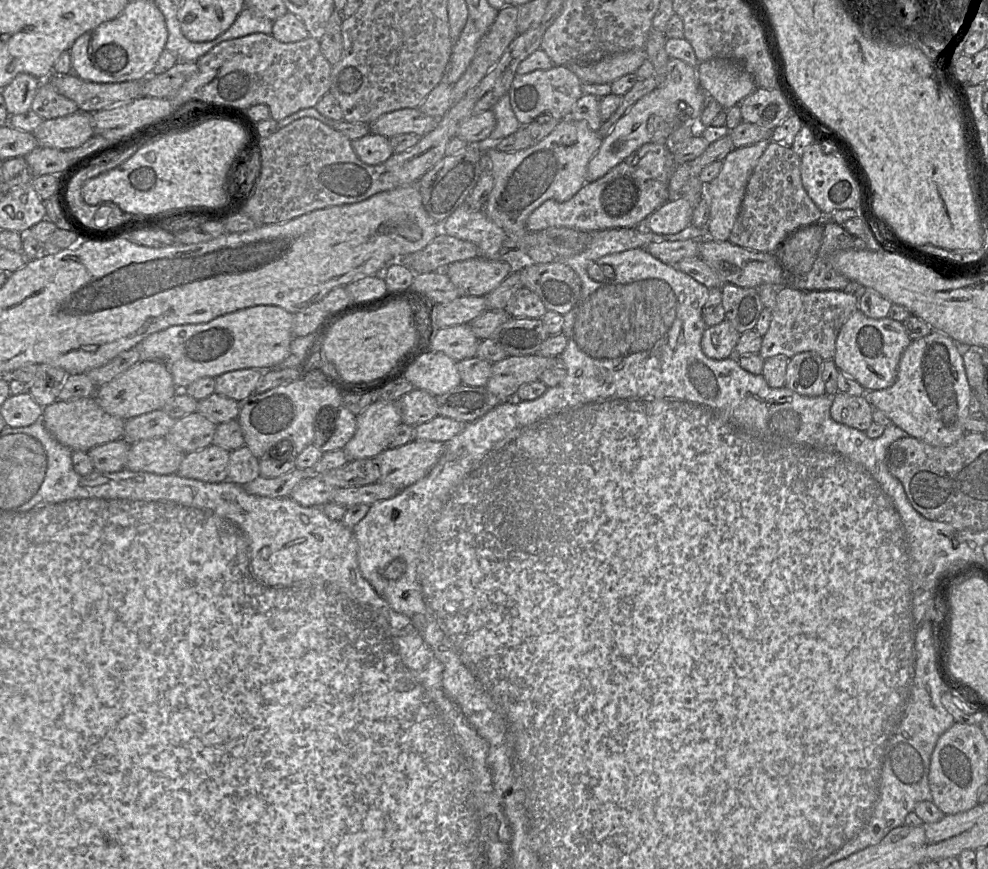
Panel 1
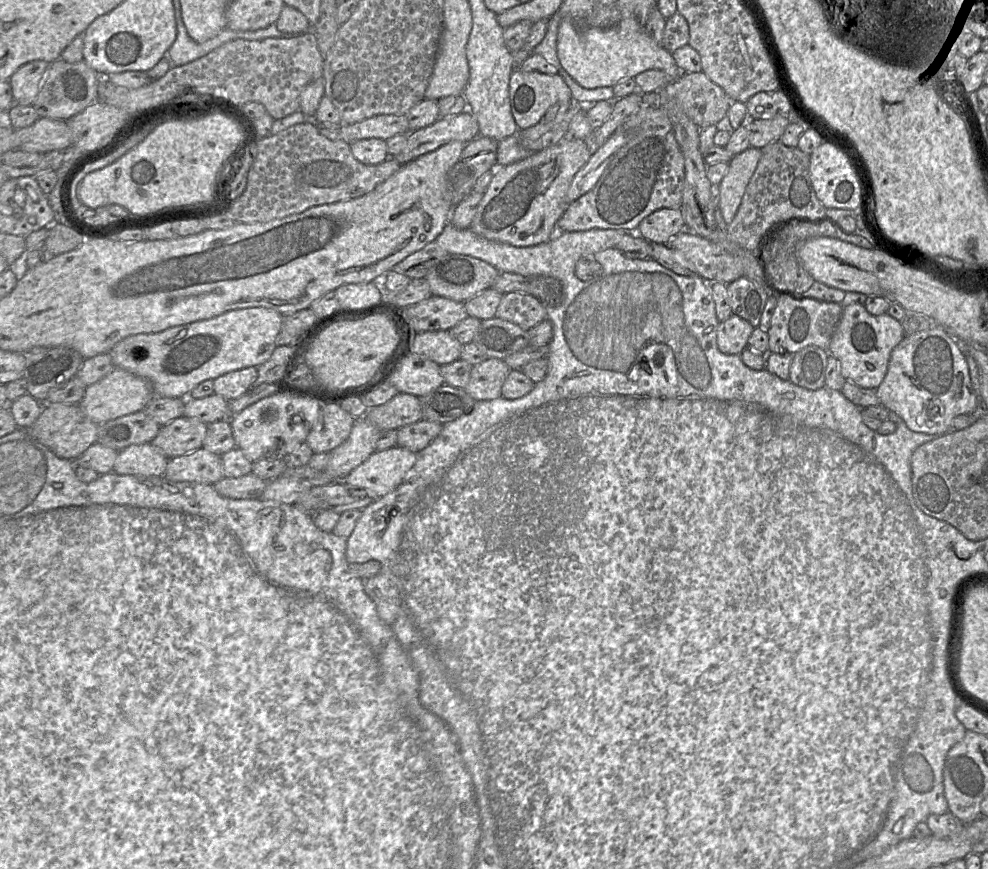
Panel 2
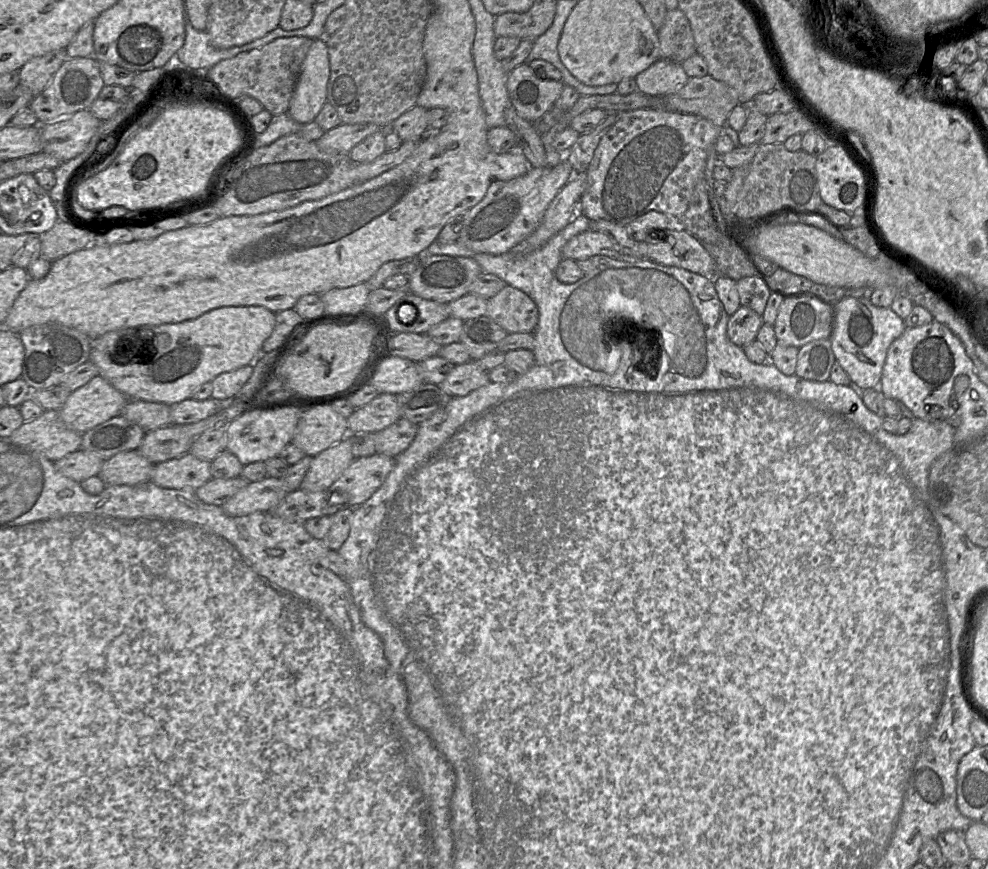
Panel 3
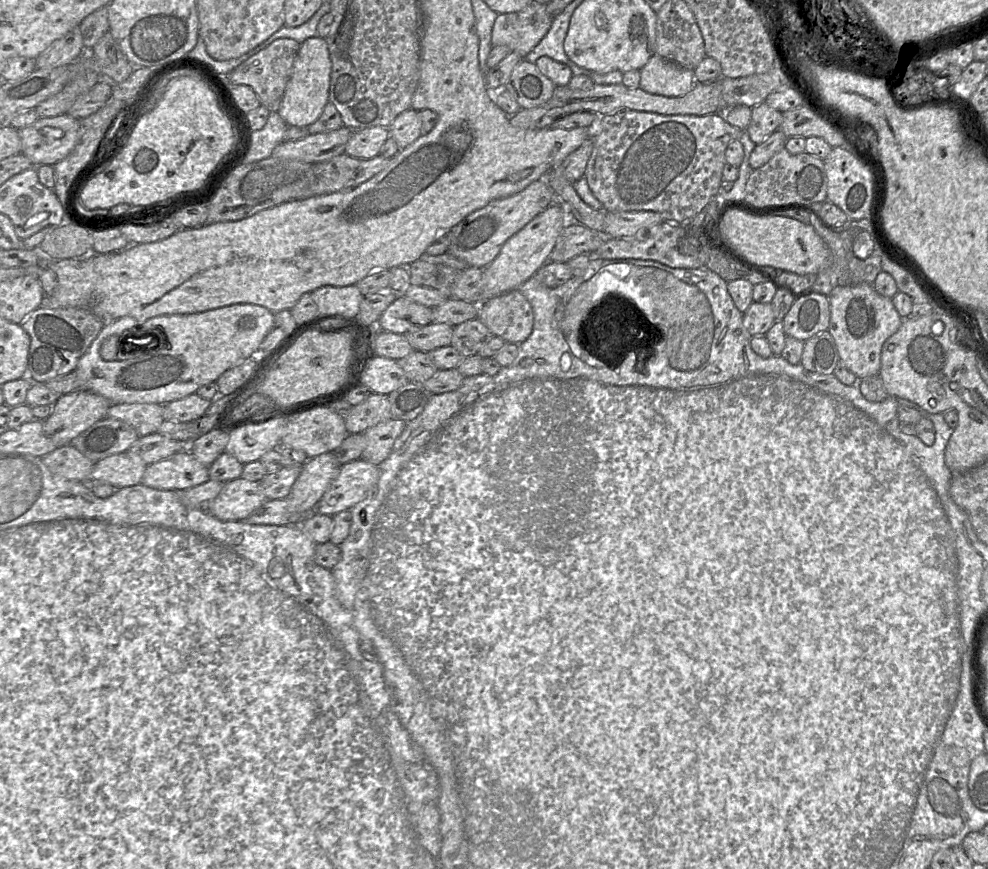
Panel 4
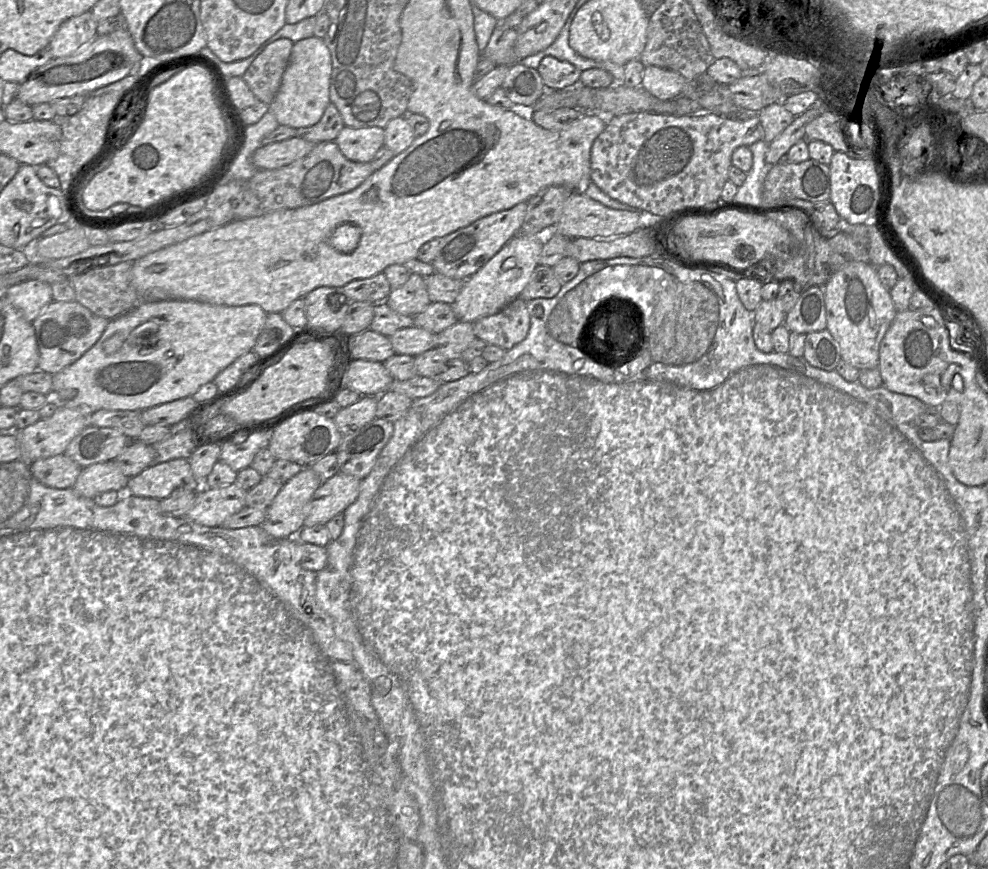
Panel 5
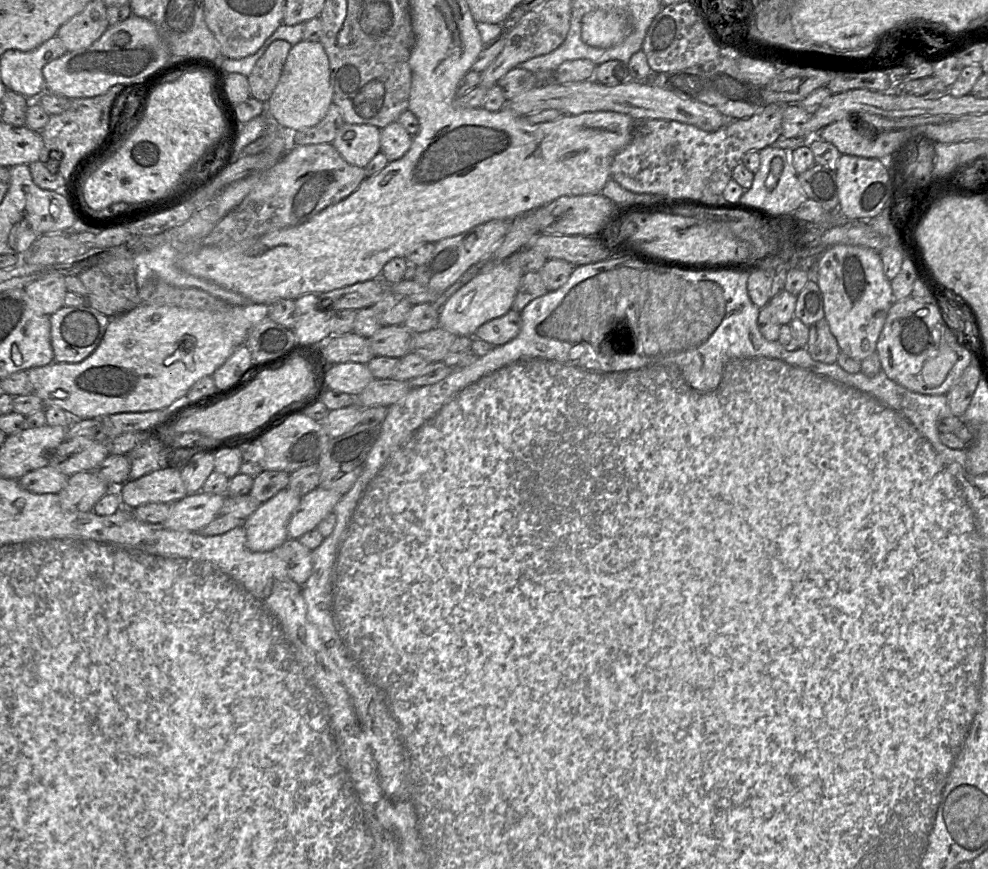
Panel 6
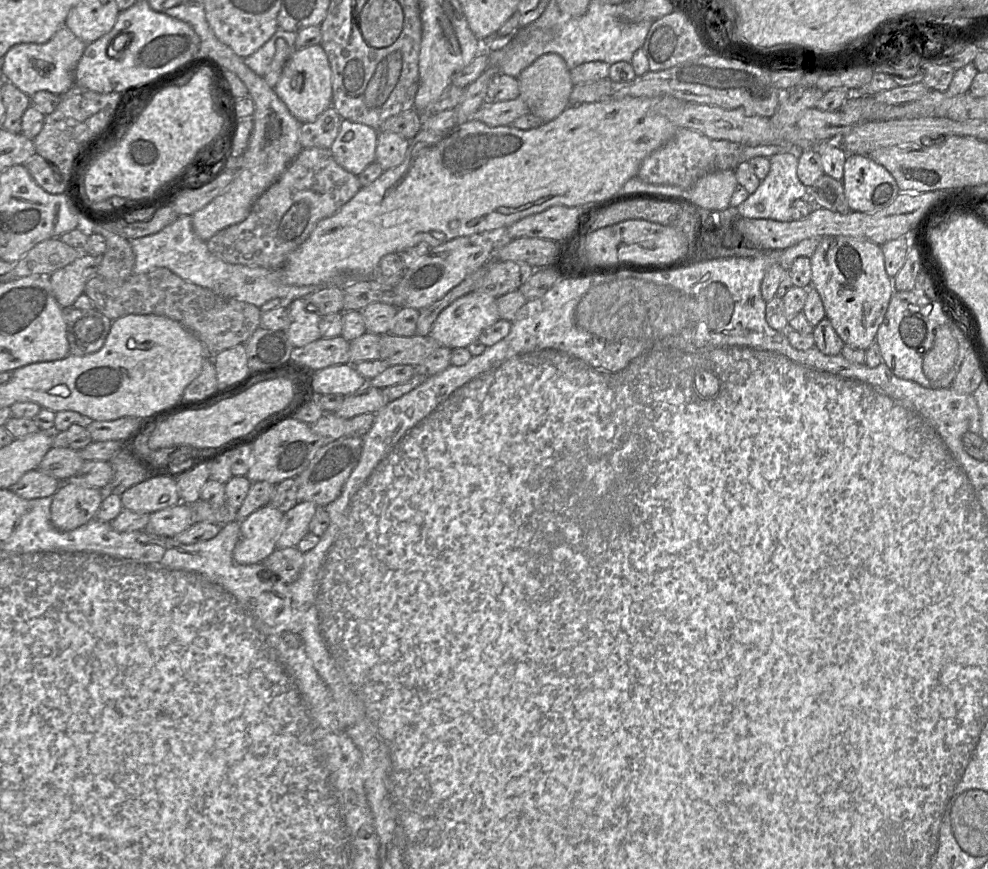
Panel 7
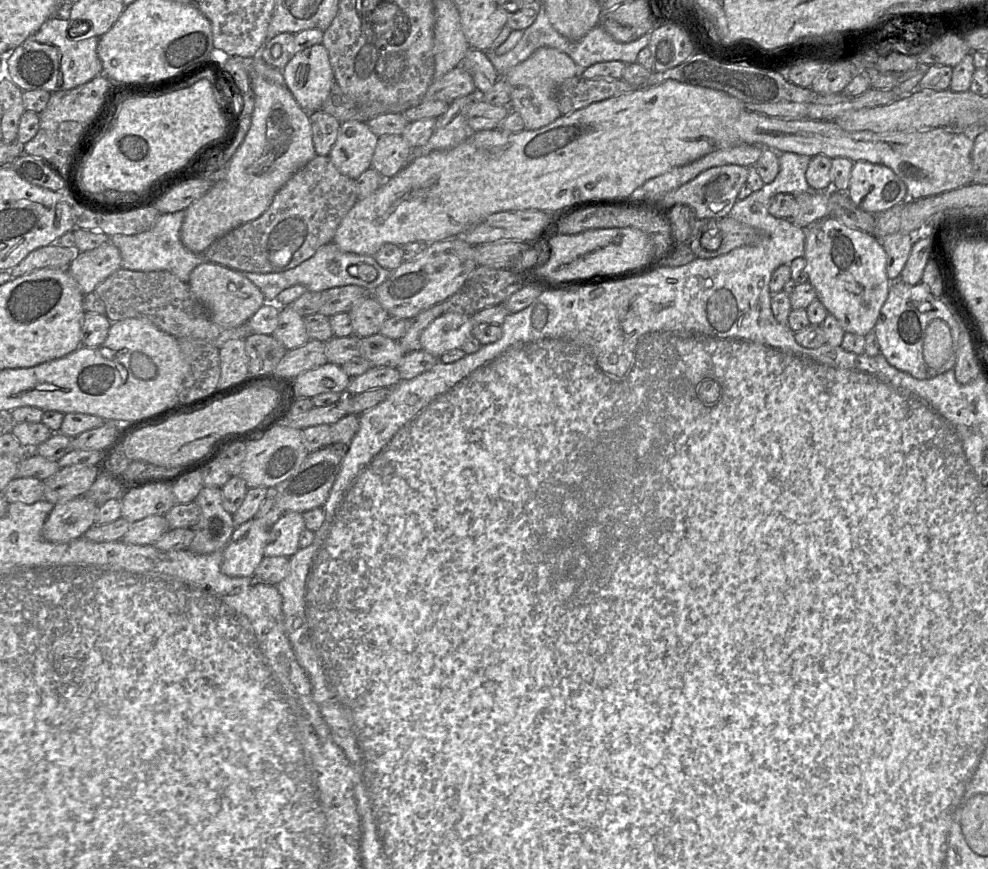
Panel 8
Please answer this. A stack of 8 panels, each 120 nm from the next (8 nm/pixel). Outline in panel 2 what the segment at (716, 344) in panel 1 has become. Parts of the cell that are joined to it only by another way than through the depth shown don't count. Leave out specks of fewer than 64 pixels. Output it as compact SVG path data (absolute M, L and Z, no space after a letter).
M732 315L720 322L717 329L718 349L727 355L740 355L748 346L754 327L743 318Z

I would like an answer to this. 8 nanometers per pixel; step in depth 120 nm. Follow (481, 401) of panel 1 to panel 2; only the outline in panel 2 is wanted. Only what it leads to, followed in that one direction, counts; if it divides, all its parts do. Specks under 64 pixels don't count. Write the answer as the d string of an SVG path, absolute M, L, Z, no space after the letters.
M443 384L419 399L422 419L441 424L469 413L477 402L463 388L448 384Z

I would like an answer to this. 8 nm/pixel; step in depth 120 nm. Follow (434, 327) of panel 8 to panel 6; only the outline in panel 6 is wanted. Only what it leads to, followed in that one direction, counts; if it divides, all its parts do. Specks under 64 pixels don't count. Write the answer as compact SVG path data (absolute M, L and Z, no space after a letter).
M508 258L490 271L477 275L441 307L438 326L456 336L473 337L482 324L501 317L512 309L523 276L520 267L516 263L509 263Z

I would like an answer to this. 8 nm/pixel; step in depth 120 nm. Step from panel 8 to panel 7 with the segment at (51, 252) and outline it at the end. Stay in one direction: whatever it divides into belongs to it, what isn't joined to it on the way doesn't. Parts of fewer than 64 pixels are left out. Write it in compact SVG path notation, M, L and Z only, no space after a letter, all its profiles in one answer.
M51 238L39 242L14 264L11 277L50 275L77 259L83 251Z

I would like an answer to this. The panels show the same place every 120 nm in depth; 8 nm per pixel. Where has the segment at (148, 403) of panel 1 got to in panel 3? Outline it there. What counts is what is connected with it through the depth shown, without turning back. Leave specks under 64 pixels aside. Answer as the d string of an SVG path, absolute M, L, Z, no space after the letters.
M97 375L71 392L59 413L70 429L83 434L120 415L128 401L125 394Z

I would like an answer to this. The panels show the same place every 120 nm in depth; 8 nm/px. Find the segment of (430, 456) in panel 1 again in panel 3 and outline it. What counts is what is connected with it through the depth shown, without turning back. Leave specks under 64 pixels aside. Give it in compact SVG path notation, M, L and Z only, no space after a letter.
M383 454L355 458L328 491L328 503L337 510L353 510L384 483L395 458Z

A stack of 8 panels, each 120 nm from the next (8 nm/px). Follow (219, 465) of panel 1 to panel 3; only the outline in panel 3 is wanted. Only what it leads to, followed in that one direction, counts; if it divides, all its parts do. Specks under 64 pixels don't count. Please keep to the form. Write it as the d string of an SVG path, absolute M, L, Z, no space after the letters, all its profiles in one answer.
M188 452L156 464L151 481L168 489L197 489L211 478L211 462Z

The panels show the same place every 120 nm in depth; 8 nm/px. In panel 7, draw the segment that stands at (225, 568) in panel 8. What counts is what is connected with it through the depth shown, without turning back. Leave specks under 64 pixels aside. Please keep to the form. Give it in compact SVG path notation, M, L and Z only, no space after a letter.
M267 504L240 521L240 537L233 559L241 565L262 563L275 549L282 528L280 510Z

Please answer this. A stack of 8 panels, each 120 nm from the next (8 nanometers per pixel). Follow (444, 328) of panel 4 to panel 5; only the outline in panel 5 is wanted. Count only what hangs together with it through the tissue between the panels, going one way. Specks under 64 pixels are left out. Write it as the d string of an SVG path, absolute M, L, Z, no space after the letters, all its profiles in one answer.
M405 327L389 336L395 354L416 357L434 347L435 334L416 327Z

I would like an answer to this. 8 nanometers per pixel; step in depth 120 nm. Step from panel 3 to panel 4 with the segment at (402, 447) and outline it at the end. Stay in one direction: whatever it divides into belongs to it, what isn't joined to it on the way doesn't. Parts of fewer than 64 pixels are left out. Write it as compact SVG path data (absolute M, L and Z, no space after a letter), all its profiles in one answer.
M388 419L368 428L363 434L366 446L361 459L379 466L390 454L395 440L401 435L406 422L400 419Z

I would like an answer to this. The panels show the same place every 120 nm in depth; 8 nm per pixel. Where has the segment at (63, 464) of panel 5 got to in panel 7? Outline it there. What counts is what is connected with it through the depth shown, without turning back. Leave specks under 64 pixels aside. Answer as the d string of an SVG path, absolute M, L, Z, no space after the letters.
M35 469L25 473L9 489L24 499L45 498L53 496L61 483L55 477Z

